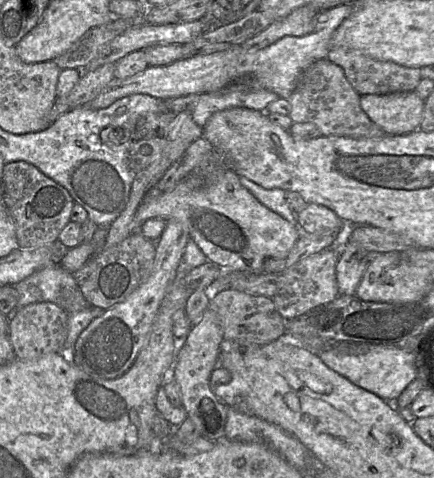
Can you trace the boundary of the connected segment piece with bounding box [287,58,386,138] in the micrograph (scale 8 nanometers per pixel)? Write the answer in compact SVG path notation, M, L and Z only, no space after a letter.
M319 59L311 62L304 70L299 84L288 97L292 123L312 123L320 131L320 136L343 136L349 138L375 138L386 135L379 126L373 123L362 110L361 95L348 81L343 69L329 59Z

